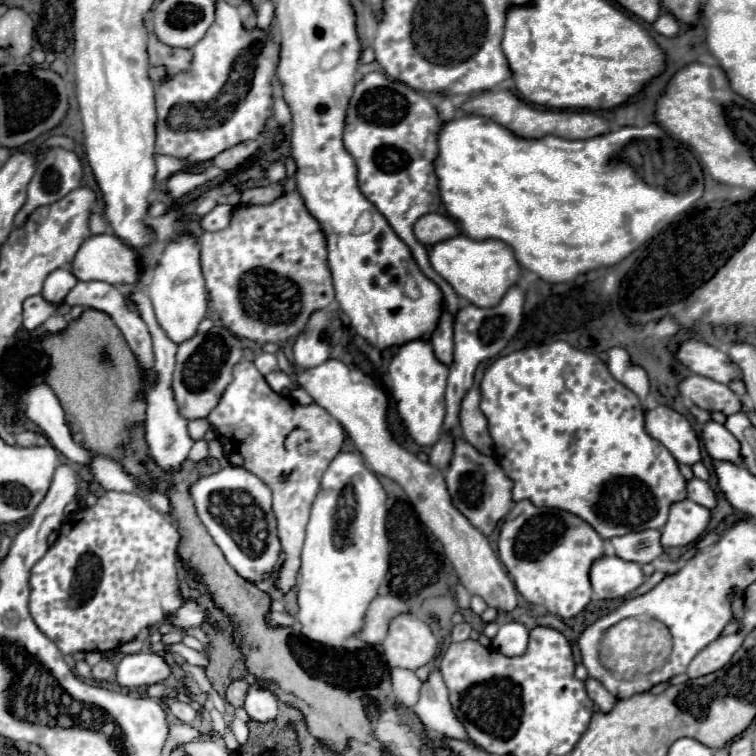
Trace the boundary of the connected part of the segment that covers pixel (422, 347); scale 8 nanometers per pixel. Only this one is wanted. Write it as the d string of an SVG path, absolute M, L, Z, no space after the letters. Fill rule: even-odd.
M413 340L405 346L395 348L395 356L389 364L389 378L393 382L391 394L397 404L405 428L415 444L433 446L441 436L441 426L445 418L445 386L447 386L447 366L441 364L429 342Z

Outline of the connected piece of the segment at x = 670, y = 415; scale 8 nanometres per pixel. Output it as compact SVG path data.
M659 406L647 412L645 422L647 432L657 438L675 456L677 462L693 466L701 460L699 436L683 414L667 406Z

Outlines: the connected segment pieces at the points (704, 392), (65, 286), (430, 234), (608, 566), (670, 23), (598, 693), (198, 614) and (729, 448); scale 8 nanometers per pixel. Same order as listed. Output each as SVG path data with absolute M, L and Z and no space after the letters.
M691 374L679 384L679 392L685 400L707 412L723 412L727 416L741 412L741 398L725 384L705 376Z
M57 268L55 272L51 272L43 284L43 292L41 296L45 300L51 300L51 304L55 304L55 308L59 308L67 294L71 292L71 288L77 284L75 276L71 276L71 270L67 268Z
M425 214L415 224L415 236L421 244L425 242L425 246L437 244L439 240L449 240L451 236L459 234L461 230L457 228L457 224L443 214Z
M603 556L591 568L591 586L595 600L615 600L631 594L643 584L641 566L617 556Z
M661 14L661 16L655 20L653 28L655 28L659 34L663 34L663 36L675 36L675 34L679 32L679 22L677 22L675 16L671 16L671 14Z
M589 678L589 680L585 680L585 684L587 684L589 698L599 706L599 710L601 710L601 712L609 712L609 710L615 706L617 698L615 698L611 692L607 692L607 690L597 682L597 680Z
M183 600L181 608L169 618L175 626L201 626L205 620L205 612L203 608L195 602L195 600Z
M713 420L707 422L703 432L701 432L701 436L703 436L705 448L713 456L713 460L731 462L731 464L743 464L741 444L723 424L717 424Z

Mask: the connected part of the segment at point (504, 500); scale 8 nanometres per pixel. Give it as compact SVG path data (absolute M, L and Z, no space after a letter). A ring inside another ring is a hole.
M455 438L455 450L451 464L445 472L447 488L451 494L453 506L475 526L479 528L485 536L491 536L499 520L511 510L513 500L511 500L511 480L507 480L503 468L499 468L499 462L491 456L485 456L477 452L469 442Z

